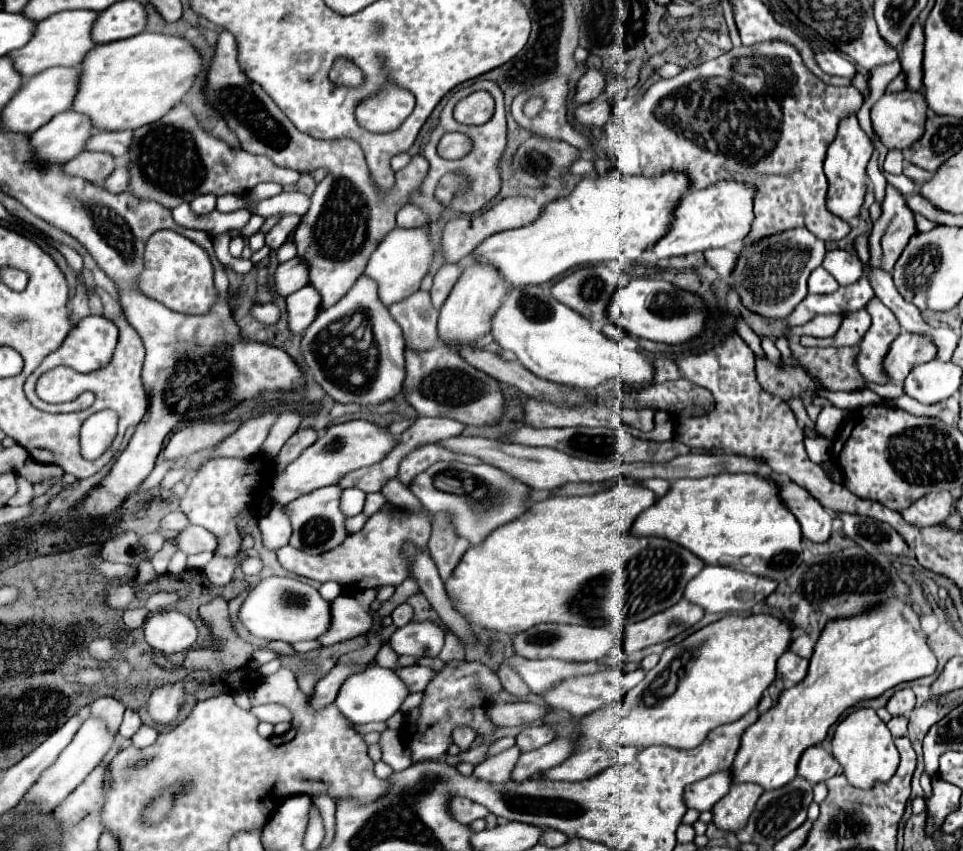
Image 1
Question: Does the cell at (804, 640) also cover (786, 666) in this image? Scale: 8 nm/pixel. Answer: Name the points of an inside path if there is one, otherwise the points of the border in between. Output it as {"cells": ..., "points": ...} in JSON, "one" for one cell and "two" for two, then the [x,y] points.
{"cells":"two","points":[[788,650],[792,651],[793,653],[796,653],[797,655],[799,655],[799,657],[810,660]]}

